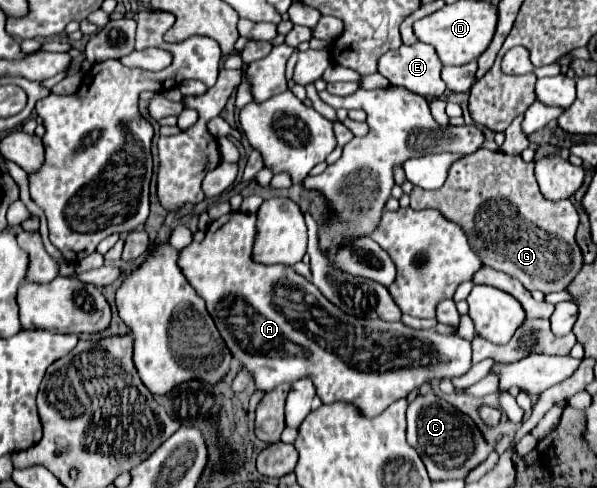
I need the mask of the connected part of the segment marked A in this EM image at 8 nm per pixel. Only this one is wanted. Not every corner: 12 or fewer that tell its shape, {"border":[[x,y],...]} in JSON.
{"border":[[256,214],[178,268],[256,388],[368,418],[470,370],[458,334],[360,320],[252,260]]}

